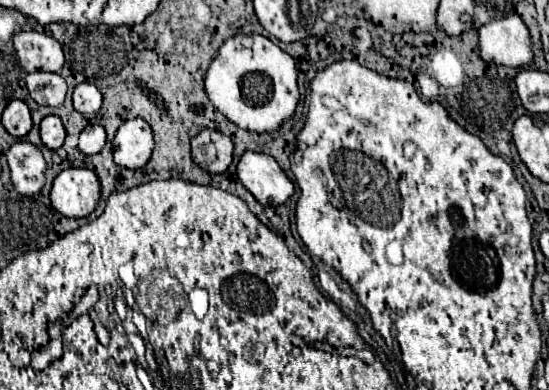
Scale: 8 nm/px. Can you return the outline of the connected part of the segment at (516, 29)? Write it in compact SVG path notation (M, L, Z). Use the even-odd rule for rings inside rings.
M520 16L492 20L478 28L478 52L484 62L522 68L532 62L530 34Z

